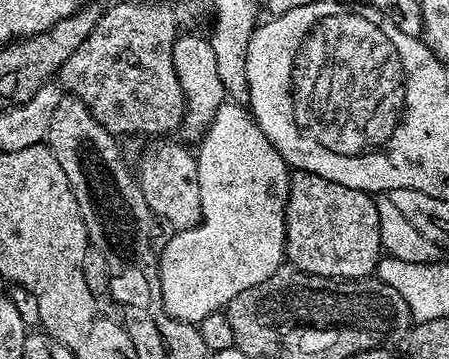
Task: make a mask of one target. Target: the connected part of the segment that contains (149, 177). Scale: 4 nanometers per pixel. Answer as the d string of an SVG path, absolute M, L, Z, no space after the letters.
M163 140L143 158L143 171L138 171L141 196L149 204L156 219L164 218L178 232L193 228L203 218L201 212L201 184L197 180L197 157L183 146Z

